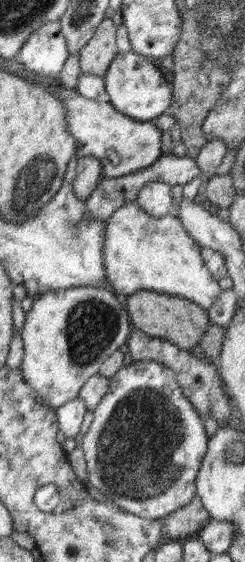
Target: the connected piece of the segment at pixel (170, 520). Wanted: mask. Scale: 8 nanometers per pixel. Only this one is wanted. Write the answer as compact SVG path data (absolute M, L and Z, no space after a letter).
M196 494L186 506L171 512L162 520L165 541L190 538L191 534L200 531L210 519L201 498Z

